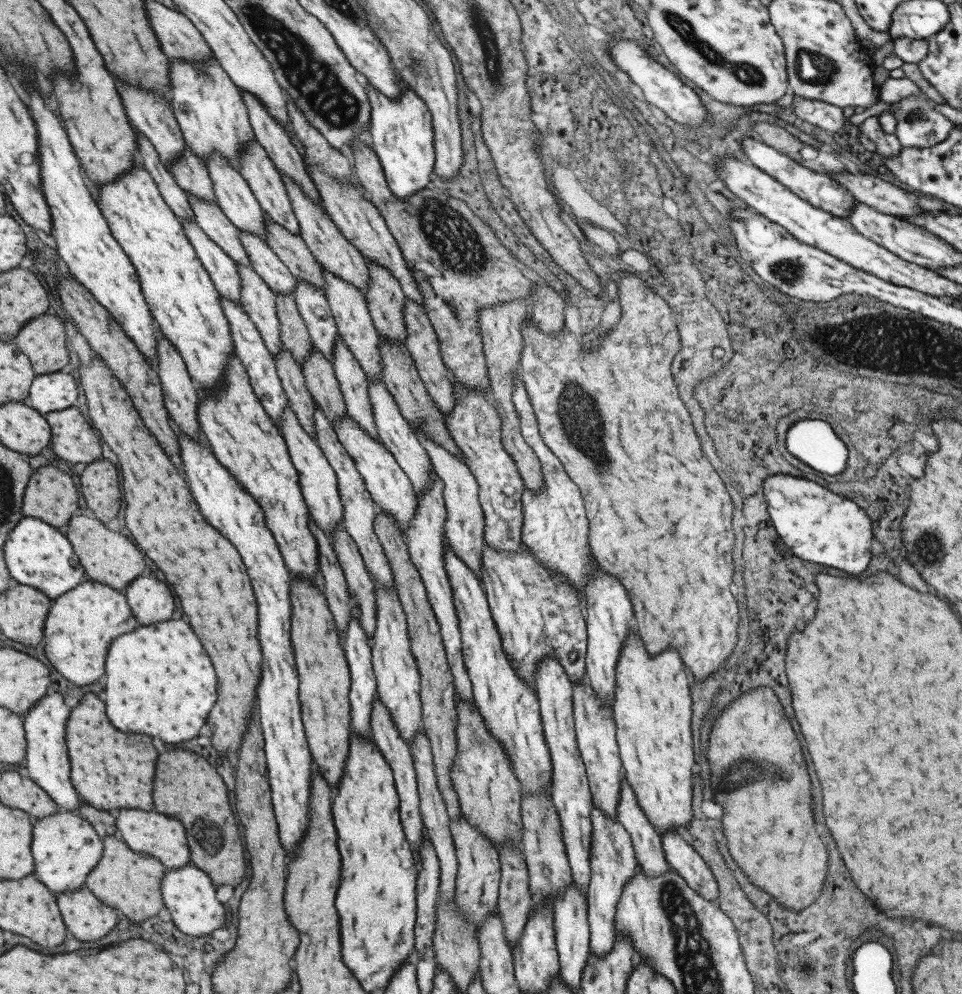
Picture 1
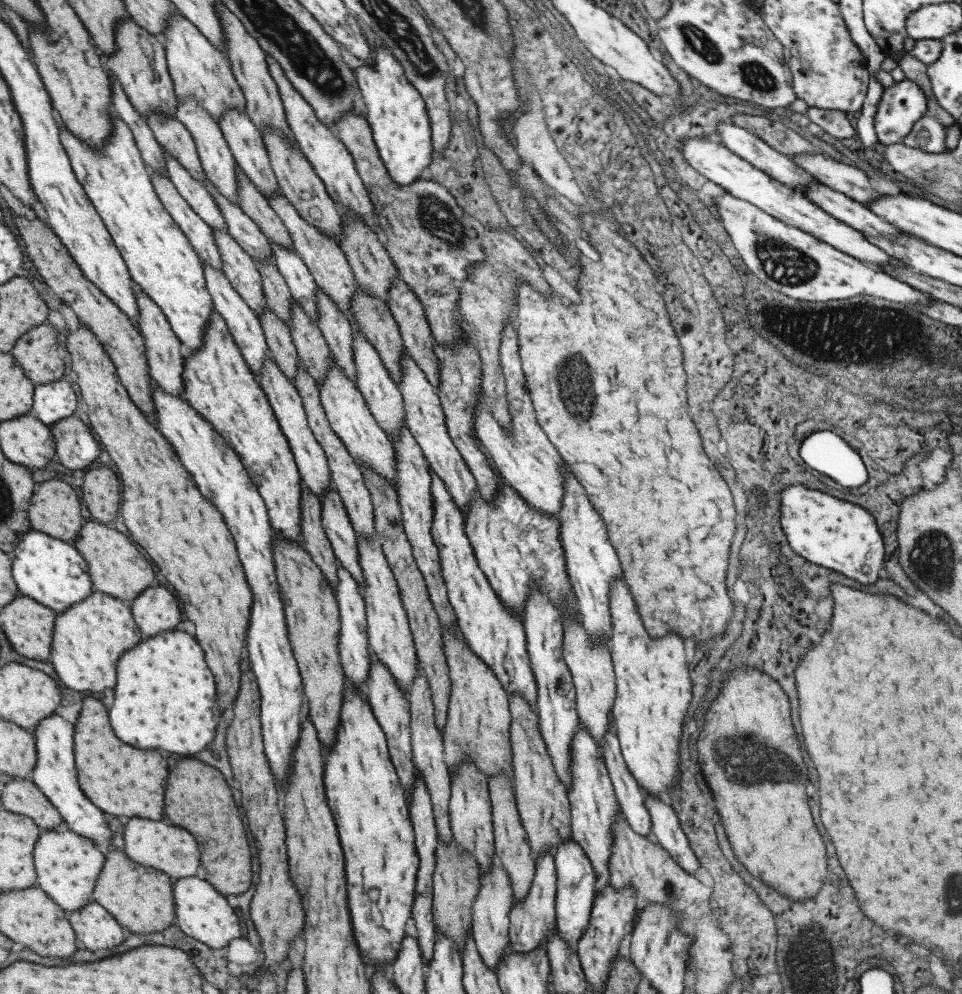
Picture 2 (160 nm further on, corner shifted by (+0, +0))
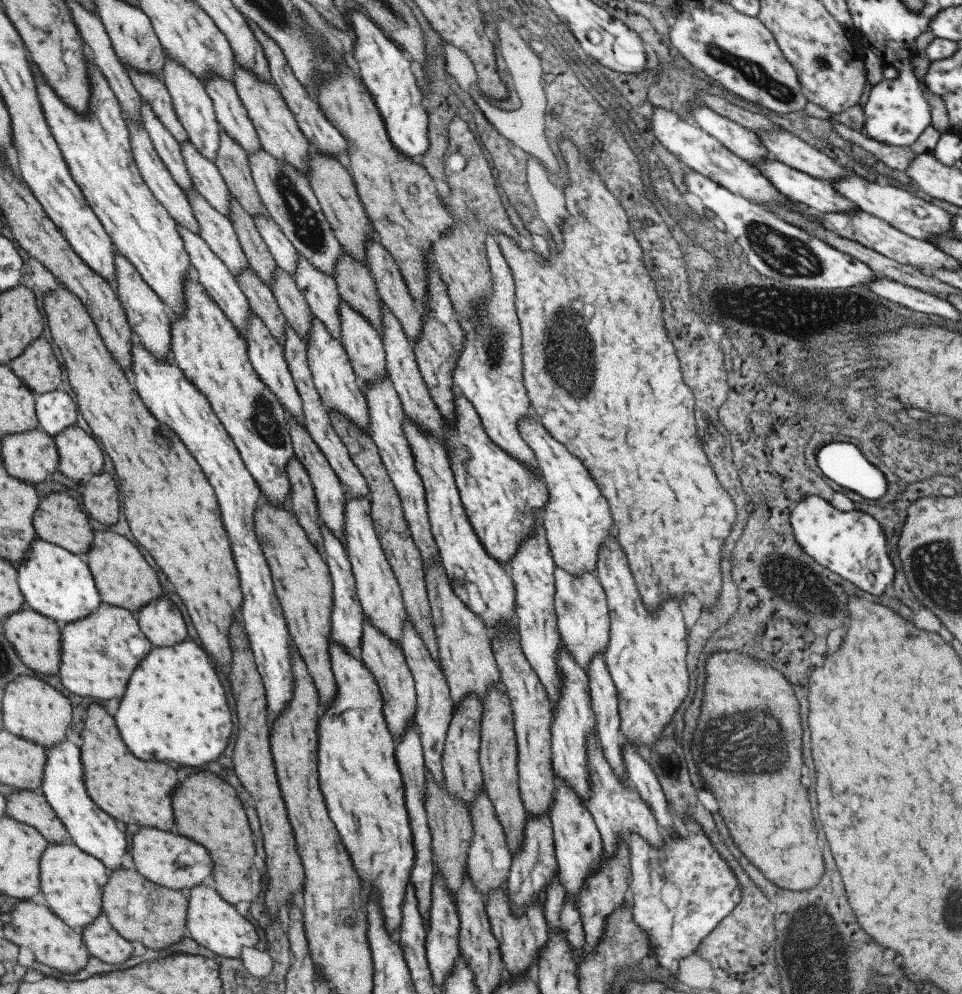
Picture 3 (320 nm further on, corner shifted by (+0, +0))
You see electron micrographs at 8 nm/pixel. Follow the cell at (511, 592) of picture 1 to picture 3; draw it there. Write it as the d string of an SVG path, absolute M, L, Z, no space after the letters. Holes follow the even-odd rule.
M453 386L453 418L452 423L443 418L442 429L450 469L458 490L467 522L473 534L479 538L481 548L489 553L501 566L507 566L512 554L517 551L521 540L535 534L535 514L545 510L547 491L545 483L527 465L514 459L508 452L501 450L486 434L481 426L480 418L473 405Z

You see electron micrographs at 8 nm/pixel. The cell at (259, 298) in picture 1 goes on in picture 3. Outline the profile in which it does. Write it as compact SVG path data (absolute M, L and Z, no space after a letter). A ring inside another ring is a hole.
M194 188L184 192L198 226L198 235L217 255L217 258L233 275L238 275L245 267L246 260L231 221L217 212Z

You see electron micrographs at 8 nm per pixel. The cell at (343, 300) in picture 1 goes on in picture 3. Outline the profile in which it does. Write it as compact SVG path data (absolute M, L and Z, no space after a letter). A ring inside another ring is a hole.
M259 147L247 156L251 179L264 209L277 224L297 254L304 256L317 270L332 277L333 267L342 248L333 234L330 224L323 216L308 180L284 160L277 160Z

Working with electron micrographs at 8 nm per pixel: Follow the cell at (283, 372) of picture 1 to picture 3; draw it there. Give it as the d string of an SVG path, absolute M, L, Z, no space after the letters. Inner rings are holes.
M249 266L234 276L238 287L248 302L248 308L255 313L269 329L269 334L282 344L285 318L278 309L270 288L256 275Z

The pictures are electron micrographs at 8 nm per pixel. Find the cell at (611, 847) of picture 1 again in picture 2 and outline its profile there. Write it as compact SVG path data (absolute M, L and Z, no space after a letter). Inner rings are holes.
M577 722L570 744L570 763L568 773L570 774L570 785L566 792L567 801L570 810L570 837L579 843L579 846L585 851L592 867L596 870L596 883L594 896L608 884L608 858L610 855L610 846L612 845L612 828L611 823L614 822L614 816L619 813L619 806L614 799L614 790L610 783L610 778L606 773L606 768L600 755L598 746L594 743L594 738Z

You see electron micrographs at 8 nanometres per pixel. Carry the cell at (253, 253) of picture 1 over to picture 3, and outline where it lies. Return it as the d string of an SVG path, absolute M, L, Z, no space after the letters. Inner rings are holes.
M188 140L180 144L180 153L193 188L201 193L211 208L228 218L230 195L218 169L207 157L201 156Z

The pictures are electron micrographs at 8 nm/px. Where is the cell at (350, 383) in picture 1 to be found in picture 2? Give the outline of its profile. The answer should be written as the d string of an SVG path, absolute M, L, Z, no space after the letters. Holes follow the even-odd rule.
M316 286L314 291L316 294L316 310L318 310L318 315L316 316L317 328L320 330L322 337L329 347L333 363L346 374L349 381L354 382L354 386L356 387L355 367L351 348L352 332L350 331L350 322L340 311L340 308L326 295L326 292L323 292L321 287Z

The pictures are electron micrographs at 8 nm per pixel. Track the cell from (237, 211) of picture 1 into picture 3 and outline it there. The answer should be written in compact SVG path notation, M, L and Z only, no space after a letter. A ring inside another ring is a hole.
M165 56L165 64L163 64L162 82L168 91L172 108L178 121L185 129L188 141L197 149L201 156L207 157L210 161L215 158L216 150L219 142L220 126L216 121L213 107L205 93L202 82L189 70L185 70L179 62L171 60Z

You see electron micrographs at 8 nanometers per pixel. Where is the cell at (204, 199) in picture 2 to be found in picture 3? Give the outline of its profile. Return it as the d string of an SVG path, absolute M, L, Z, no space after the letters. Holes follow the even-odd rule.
M140 102L139 108L140 122L146 130L154 151L161 159L161 163L169 172L171 178L177 186L184 192L193 189L192 181L189 179L185 164L180 153L179 143L171 136L171 133L159 122L155 113L149 108L147 102Z

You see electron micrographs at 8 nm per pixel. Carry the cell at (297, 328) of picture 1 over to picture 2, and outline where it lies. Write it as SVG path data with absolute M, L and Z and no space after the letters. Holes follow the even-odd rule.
M257 263L256 269L266 306L290 328L291 296L284 278L279 274L274 263Z

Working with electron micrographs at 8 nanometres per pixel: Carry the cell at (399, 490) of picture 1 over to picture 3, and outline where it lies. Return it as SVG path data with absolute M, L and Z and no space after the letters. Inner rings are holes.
M315 316L311 317L309 337L306 342L306 361L312 383L327 411L337 411L358 426L368 436L368 410L365 397L359 387L356 374L349 364L342 344L331 337L325 325Z

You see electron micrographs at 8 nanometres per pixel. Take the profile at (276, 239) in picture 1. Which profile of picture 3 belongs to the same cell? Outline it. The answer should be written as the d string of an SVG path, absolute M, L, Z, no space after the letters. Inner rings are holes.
M221 128L218 149L212 161L228 192L249 216L268 215L251 179L246 152Z

